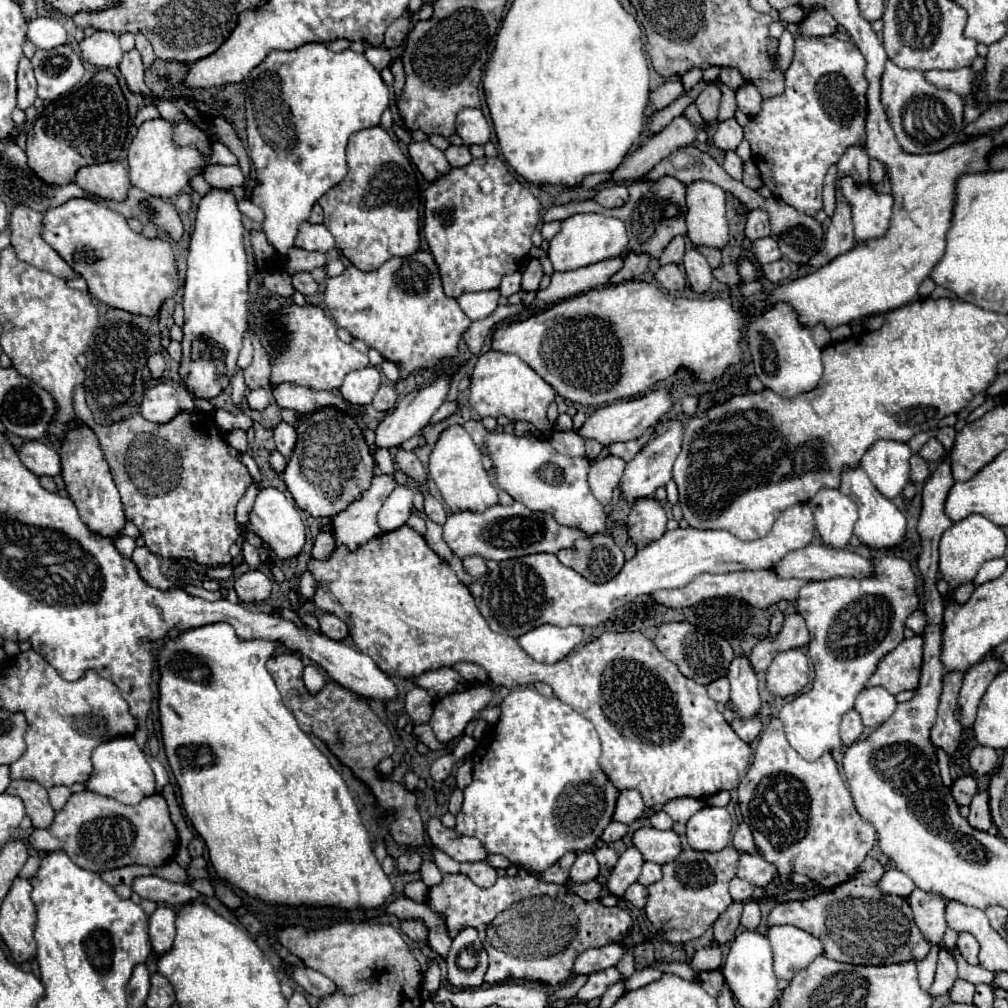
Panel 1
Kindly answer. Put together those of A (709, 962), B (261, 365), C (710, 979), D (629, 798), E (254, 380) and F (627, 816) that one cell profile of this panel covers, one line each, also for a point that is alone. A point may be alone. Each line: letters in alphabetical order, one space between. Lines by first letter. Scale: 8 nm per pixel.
A
B E
C
D F

